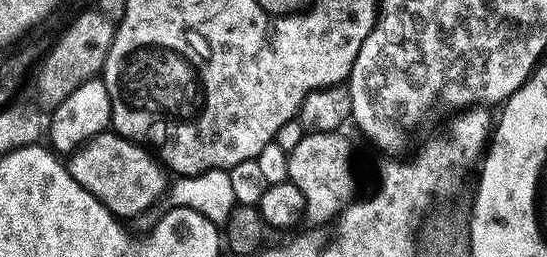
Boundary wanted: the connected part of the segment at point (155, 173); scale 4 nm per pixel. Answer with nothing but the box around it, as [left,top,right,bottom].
[69,131,169,219]

